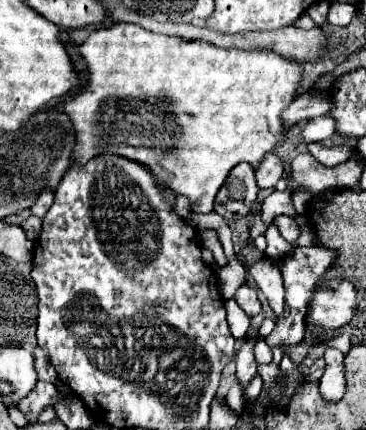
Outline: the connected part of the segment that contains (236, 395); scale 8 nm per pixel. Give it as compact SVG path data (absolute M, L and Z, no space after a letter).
M235 383L235 385L229 389L229 393L227 393L227 403L229 403L231 409L241 411L241 407L243 407L243 395L241 395L241 385L239 385L239 383Z

